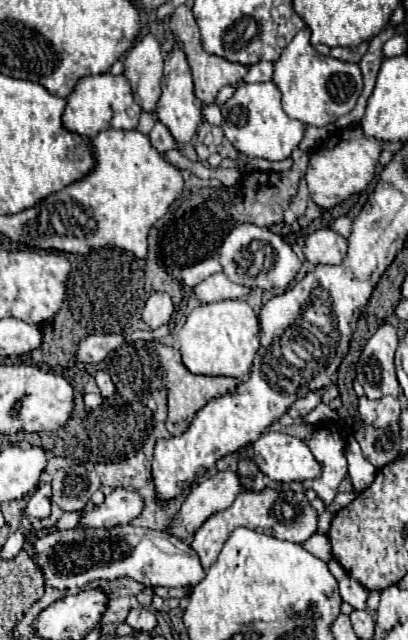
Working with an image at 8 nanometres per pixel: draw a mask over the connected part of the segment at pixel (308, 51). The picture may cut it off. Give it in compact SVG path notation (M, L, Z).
M302 28L274 62L272 82L282 92L284 112L308 126L326 126L348 114L362 92L362 74L358 64L342 62L318 54L310 44L310 30Z

